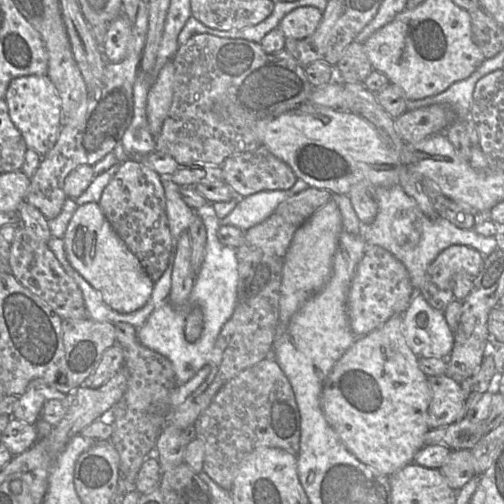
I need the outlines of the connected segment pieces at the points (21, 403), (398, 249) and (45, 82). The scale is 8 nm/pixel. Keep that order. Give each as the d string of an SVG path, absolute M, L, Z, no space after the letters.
M34 379L30 381L26 391L18 396L12 417L35 425L40 418L45 402L44 388L48 386L43 380Z
M399 184L376 188L375 199L378 206L377 215L372 223L361 223L361 237L367 245L380 246L401 261L409 273L415 291L422 286L429 265L444 249L452 245L463 245L477 250L485 257L498 248L497 239L493 236L480 235L473 229L459 229L443 218L428 218Z
M28 75L14 78L5 97L9 117L23 136L28 149L45 156L58 140L63 126L61 99L47 75Z

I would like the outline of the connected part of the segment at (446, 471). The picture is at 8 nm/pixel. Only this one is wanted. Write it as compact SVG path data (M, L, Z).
M451 450L439 470L450 486L458 492L475 476L471 451Z

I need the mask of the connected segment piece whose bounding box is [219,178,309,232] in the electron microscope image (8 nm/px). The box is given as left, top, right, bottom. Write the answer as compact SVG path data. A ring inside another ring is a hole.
M298 178L287 190L265 190L239 198L235 208L219 223L236 226L246 232L249 228L263 222L287 198L306 189L309 185Z

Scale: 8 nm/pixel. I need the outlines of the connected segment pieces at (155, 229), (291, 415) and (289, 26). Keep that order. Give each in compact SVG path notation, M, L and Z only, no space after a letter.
M128 158L121 162L119 170L104 188L98 204L115 232L138 258L151 280L157 282L168 266L172 249L165 191L160 175L137 158Z
M263 359L226 383L194 423L196 438L204 445L203 471L220 487L230 491L242 460L259 448L281 448L297 456L301 420L292 386L276 361Z
M314 6L293 9L280 21L279 29L286 38L303 39L313 34L321 21L322 12Z

